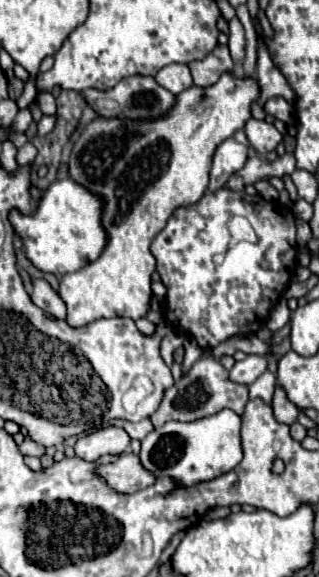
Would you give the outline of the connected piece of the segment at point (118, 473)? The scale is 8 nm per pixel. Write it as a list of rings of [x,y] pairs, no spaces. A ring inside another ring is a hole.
[[[125,453],[113,463],[99,465],[97,473],[103,475],[107,483],[119,493],[135,493],[157,481],[157,477],[143,467],[139,455],[135,453]]]

